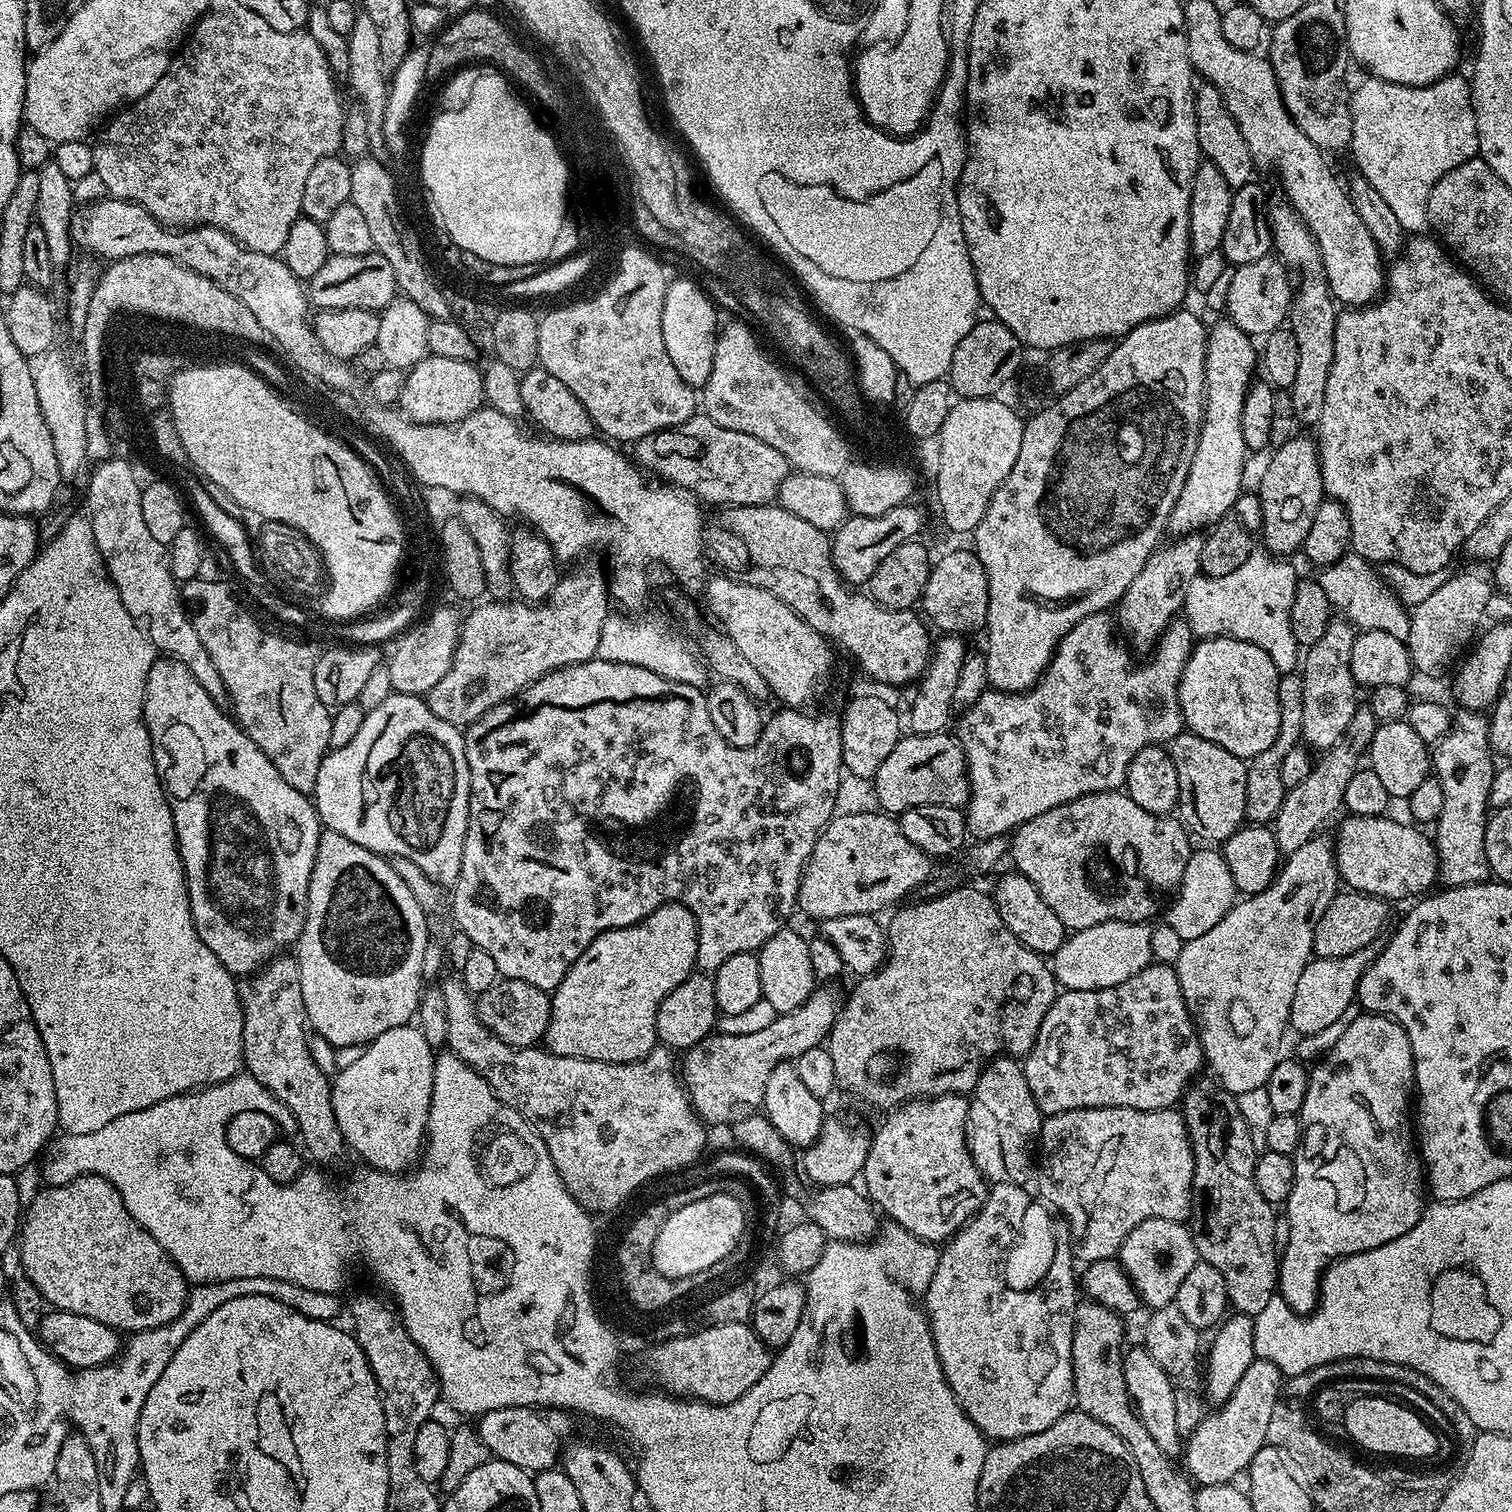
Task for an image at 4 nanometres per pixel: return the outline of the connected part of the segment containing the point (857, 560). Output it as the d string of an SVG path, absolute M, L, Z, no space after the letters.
M915 503L899 504L897 508L886 510L881 516L849 515L839 528L835 529L832 540L832 561L836 571L849 585L864 586L868 579L878 570L882 558L890 554L907 540L915 540L924 528L924 512L915 508Z

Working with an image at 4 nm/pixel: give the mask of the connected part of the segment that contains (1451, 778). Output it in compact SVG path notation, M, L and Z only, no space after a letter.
M1460 710L1453 715L1452 725L1445 736L1430 752L1430 768L1437 780L1442 782L1442 795L1446 801L1442 814L1434 825L1434 843L1438 854L1439 883L1444 888L1457 888L1467 884L1483 884L1490 873L1486 862L1486 826L1490 815L1490 786L1494 782L1497 765L1492 764L1494 753L1488 741L1488 716L1480 710Z

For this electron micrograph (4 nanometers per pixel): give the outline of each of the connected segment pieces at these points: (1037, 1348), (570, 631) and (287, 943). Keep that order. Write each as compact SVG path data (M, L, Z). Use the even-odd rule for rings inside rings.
M993 1183L976 1215L943 1245L934 1278L922 1297L922 1307L927 1315L928 1325L932 1328L942 1374L970 1422L974 1422L980 1433L992 1442L1017 1440L1030 1434L1038 1434L1046 1430L1046 1426L1054 1426L1054 1422L1058 1422L1058 1418L1062 1418L1074 1404L1072 1335L1074 1310L1078 1303L1078 1272L1077 1269L1072 1269L1074 1253L1072 1237L1067 1227L1055 1229L1056 1249L1049 1256L1050 1263L1044 1273L1038 1274L1040 1284L1034 1288L1034 1292L1004 1294L998 1280L994 1284L994 1258L988 1258L988 1254L994 1254L994 1218L996 1214L1008 1216L1008 1210L1000 1210L1000 1202L1018 1202L1029 1195L1029 1189L1018 1184Z
M579 564L575 565L577 568L573 572L567 573L565 571L561 575L560 581L554 586L552 593L543 602L537 604L532 602L515 602L516 604L508 604L512 602L488 602L492 604L484 604L485 602L480 602L473 607L477 608L469 616L465 615L463 617L460 626L460 641L456 647L456 653L452 659L450 670L446 670L446 674L442 677L442 682L438 682L438 686L431 688L426 697L428 708L434 710L434 714L438 714L438 718L442 718L442 722L450 722L457 726L473 724L475 720L485 716L494 706L498 706L506 699L517 696L523 688L530 688L538 678L542 678L551 672L557 672L560 668L570 668L574 664L584 664L595 657L598 650L598 642L602 638L602 626L606 622L608 615L610 615L610 608L608 608L608 604L610 605L610 580L606 575L605 569L603 572L598 565Z
M157 658L150 666L150 674L146 678L146 690L144 691L144 721L148 727L148 733L152 739L152 757L156 763L156 769L160 771L160 783L164 785L164 793L168 796L168 804L172 807L172 817L174 818L174 830L176 831L176 841L178 842L178 850L182 858L182 866L184 867L184 877L186 878L186 890L190 898L190 914L194 918L194 926L198 930L198 938L202 938L202 942L206 946L210 946L210 950L214 950L214 958L218 958L218 962L222 962L222 966L226 966L226 970L232 973L236 978L247 978L254 972L259 972L268 961L275 959L285 950L291 949L299 940L302 934L302 926L306 922L306 906L308 905L308 891L310 890L310 874L314 870L314 862L318 854L318 842L322 825L320 816L316 812L316 805L305 793L294 790L294 786L290 786L290 782L286 782L286 778L282 778L282 774L278 774L278 770L274 770L274 762L270 762L270 758L266 758L266 754L262 754L262 750L258 750L258 746L252 741L248 735L244 733L243 728L236 723L235 719L221 705L214 702L214 698L210 698L210 694L206 694L206 690L202 690L202 686L198 686L198 678L194 678L194 674L190 674L190 670L186 670L186 666L182 666L182 662L171 658Z

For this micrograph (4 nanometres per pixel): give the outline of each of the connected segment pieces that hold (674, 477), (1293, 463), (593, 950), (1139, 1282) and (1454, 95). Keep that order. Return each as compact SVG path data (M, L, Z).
M703 414L691 416L677 428L663 428L661 432L637 440L634 448L635 463L645 473L695 496L705 505L773 503L780 495L782 482L790 474L788 459L778 454L774 446L766 446L766 442L750 438L750 434L726 430L726 426L718 426L718 422Z
M1297 434L1271 454L1272 461L1265 466L1258 489L1262 506L1262 544L1269 553L1288 558L1291 552L1299 553L1303 549L1314 514L1326 498L1320 469L1320 449L1313 437L1311 440L1308 436Z
M664 904L644 920L625 928L611 928L594 938L590 946L572 963L562 982L551 993L548 1029L543 1043L556 1056L573 1056L598 1062L634 1062L657 1047L655 1016L666 994L687 982L696 967L698 926L694 914L681 904Z
M1150 1218L1146 1222L1138 1222L1138 1226L1126 1234L1126 1242L1122 1242L1118 1259L1130 1282L1136 1287L1141 1301L1147 1307L1149 1304L1152 1310L1164 1308L1175 1301L1178 1286L1182 1286L1186 1274L1190 1274L1198 1262L1189 1225L1166 1218Z
M1449 74L1424 88L1402 86L1375 78L1367 78L1350 92L1352 105L1352 143L1350 153L1356 159L1355 167L1382 194L1386 206L1394 210L1398 222L1402 222L1405 233L1424 234L1429 231L1428 199L1430 190L1454 166L1477 159L1480 151L1476 115L1472 109L1472 89L1464 77Z

